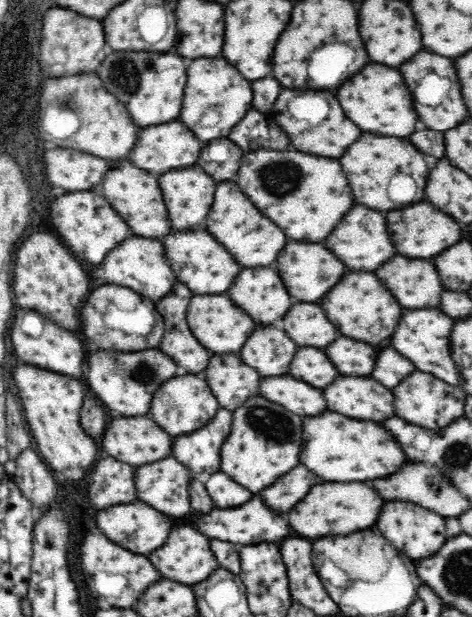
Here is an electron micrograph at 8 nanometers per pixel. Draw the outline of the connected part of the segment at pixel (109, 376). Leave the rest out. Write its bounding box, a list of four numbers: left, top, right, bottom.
[87,348,179,415]

